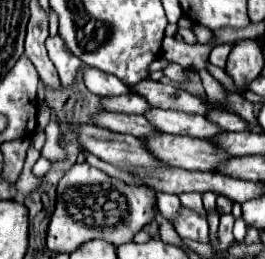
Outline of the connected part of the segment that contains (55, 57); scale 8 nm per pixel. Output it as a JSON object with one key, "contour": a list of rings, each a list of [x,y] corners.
{"contour":[[[60,34],[46,38],[46,50],[48,50],[48,58],[52,60],[52,64],[58,70],[60,82],[64,86],[70,86],[74,82],[74,76],[78,74],[82,62],[78,62],[78,58],[74,54],[70,54],[70,50],[66,50],[66,44],[60,38]]]}

